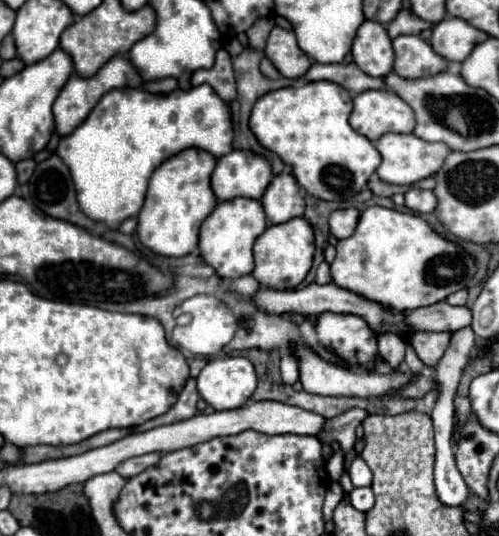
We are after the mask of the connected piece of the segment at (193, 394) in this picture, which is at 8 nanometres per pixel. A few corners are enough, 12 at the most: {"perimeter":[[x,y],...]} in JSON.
{"perimeter":[[189,379],[177,403],[165,415],[131,431],[149,431],[159,425],[189,419],[197,413],[199,393]]}

